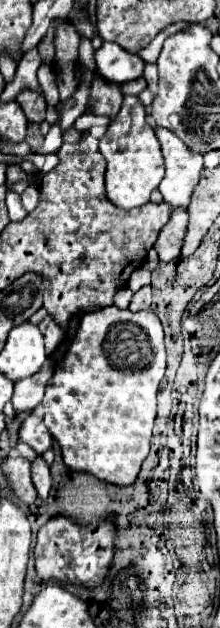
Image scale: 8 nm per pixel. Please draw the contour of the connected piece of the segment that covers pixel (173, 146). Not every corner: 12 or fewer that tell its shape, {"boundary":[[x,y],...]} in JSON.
{"boundary":[[154,127],[166,161],[160,193],[188,207],[202,171],[202,155],[182,139]]}

